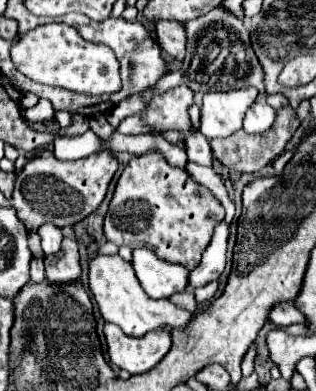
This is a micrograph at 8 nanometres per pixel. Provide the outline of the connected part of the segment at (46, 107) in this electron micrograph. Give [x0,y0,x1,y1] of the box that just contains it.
[26,99,54,123]

